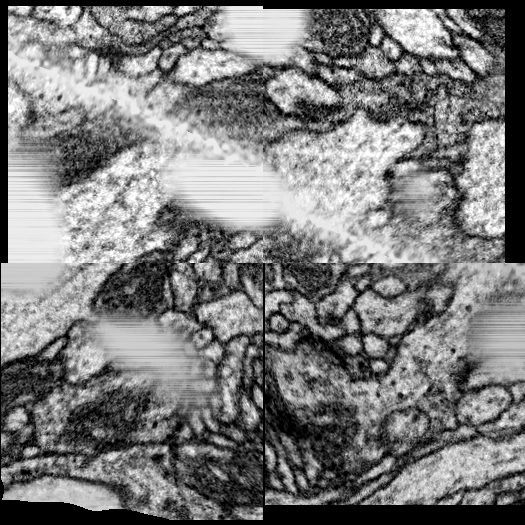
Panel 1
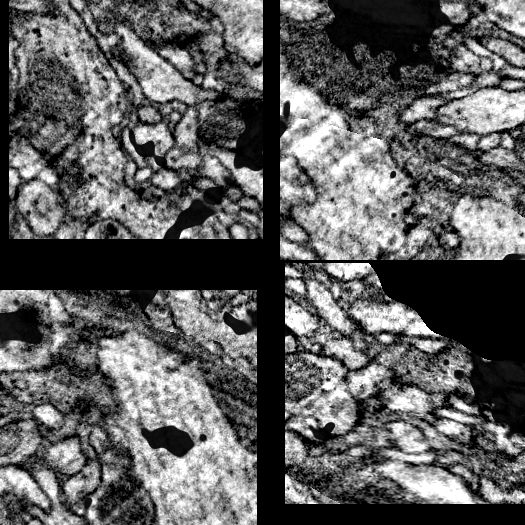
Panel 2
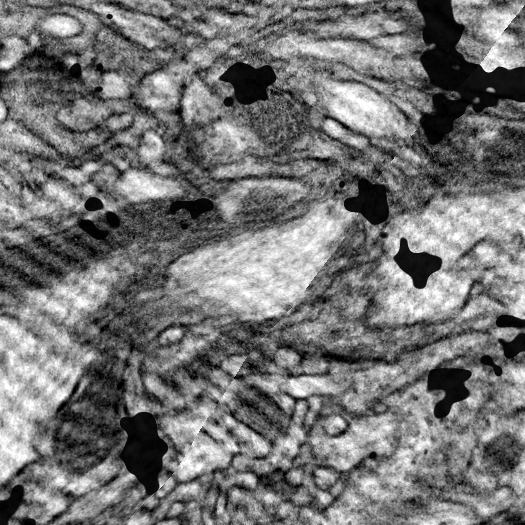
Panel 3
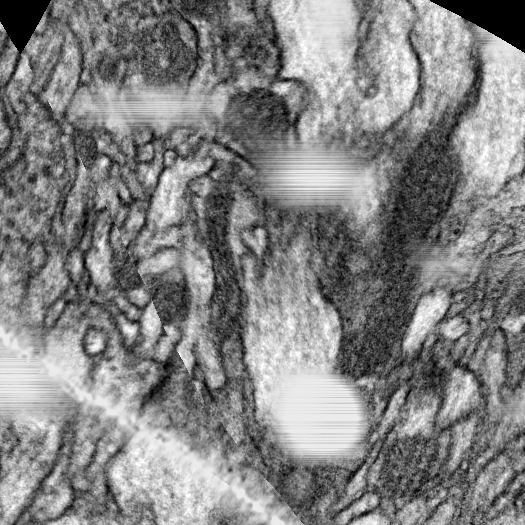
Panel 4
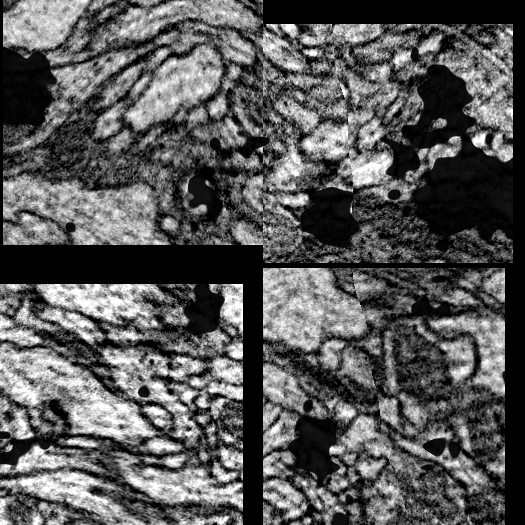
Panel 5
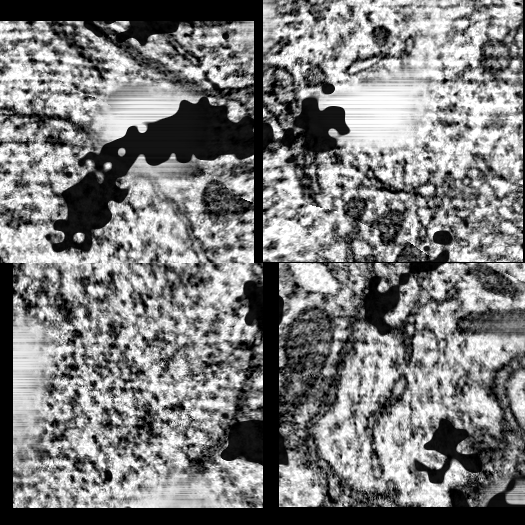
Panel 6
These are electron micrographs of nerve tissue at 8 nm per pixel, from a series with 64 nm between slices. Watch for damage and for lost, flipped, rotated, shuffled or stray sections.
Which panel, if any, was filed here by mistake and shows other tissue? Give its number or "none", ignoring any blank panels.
6

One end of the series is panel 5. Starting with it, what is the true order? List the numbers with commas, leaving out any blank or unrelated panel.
5, 4, 3, 1, 2

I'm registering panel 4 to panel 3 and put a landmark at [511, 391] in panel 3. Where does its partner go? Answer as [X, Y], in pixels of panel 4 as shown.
[15, 472]

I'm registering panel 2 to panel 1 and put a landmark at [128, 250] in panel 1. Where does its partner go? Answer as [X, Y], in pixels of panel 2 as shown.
[154, 462]

